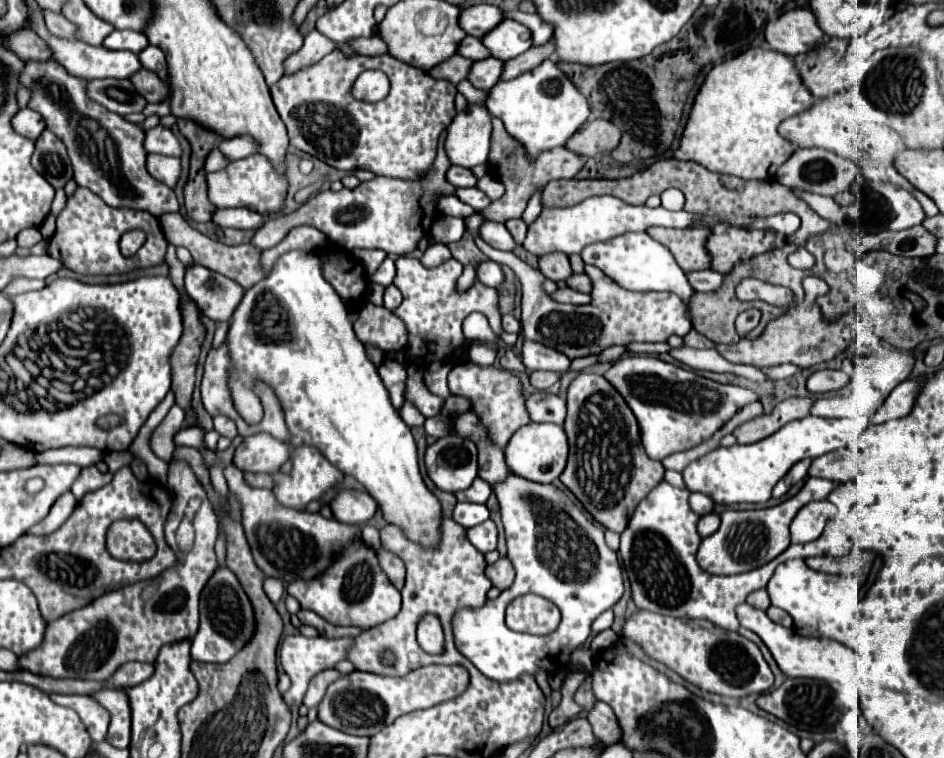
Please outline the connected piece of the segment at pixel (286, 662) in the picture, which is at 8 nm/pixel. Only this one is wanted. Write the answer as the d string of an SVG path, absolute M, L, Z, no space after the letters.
M301 634L297 636L287 636L281 644L281 666L283 670L287 672L287 676L291 678L291 688L289 692L283 694L285 702L289 706L293 704L301 704L303 702L303 696L307 692L307 686L309 686L309 680L319 674L321 670L327 670L327 668L333 668L337 662L345 660L347 656L347 650L351 648L351 638L339 638L339 640L327 640L323 636L317 636L317 638L305 638Z

